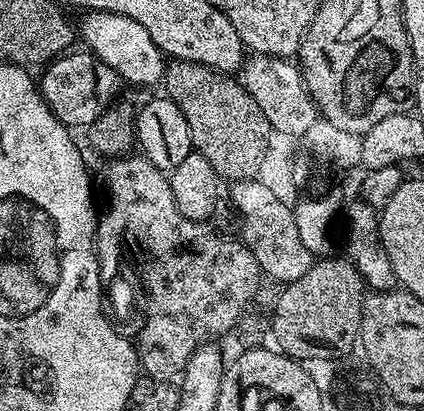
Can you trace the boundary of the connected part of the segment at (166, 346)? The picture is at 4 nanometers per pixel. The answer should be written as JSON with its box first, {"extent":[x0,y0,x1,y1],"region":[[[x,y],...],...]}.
{"extent":[98,157,256,380],"region":[[[113,157],[104,170],[104,190],[108,199],[104,202],[104,210],[102,206],[98,214],[98,234],[103,241],[105,238],[110,245],[128,253],[128,262],[134,267],[135,277],[148,286],[151,299],[149,316],[142,321],[134,338],[139,369],[147,377],[157,380],[175,379],[190,356],[194,356],[199,346],[205,345],[209,334],[224,330],[232,318],[236,318],[237,310],[256,285],[256,264],[240,246],[232,245],[230,241],[222,242],[180,218],[173,205],[174,192],[171,191],[169,175],[150,164],[146,157],[130,157]]]}

